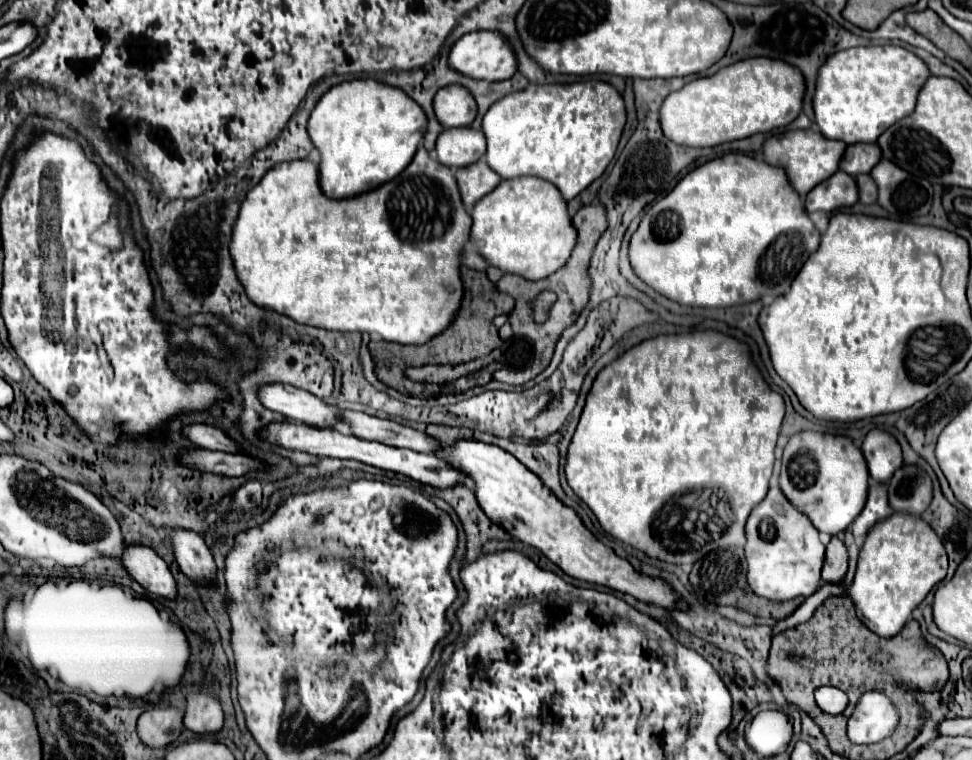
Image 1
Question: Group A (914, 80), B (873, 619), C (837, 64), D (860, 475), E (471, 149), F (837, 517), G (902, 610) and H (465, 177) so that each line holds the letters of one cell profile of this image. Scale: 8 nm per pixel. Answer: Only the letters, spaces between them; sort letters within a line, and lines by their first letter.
A C
B G
D F
E
H

